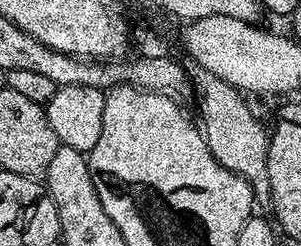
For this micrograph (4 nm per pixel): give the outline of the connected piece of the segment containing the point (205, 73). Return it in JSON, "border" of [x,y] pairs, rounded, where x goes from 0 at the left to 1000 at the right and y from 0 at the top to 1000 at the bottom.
{"border":[[[645,248],[618,260],[621,313],[635,325],[635,350],[661,370],[661,467],[678,484],[668,500],[674,561],[688,569],[688,602],[708,622],[708,638],[734,675],[781,707],[797,711],[817,744],[834,752],[850,797],[897,797],[894,703],[887,699],[887,569],[890,520],[860,504],[854,472],[834,455],[834,435],[817,419],[811,374],[794,370],[761,329],[734,329],[694,280],[674,280]]]}

